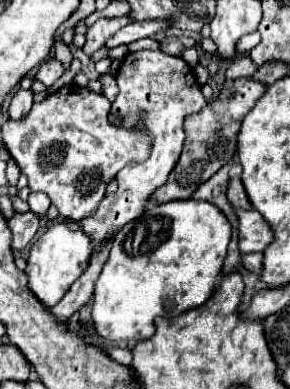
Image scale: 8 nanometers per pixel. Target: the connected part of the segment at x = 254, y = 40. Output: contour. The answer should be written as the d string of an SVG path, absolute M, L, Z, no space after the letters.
M258 31L245 35L237 43L237 51L239 54L250 52L260 41L261 36Z

